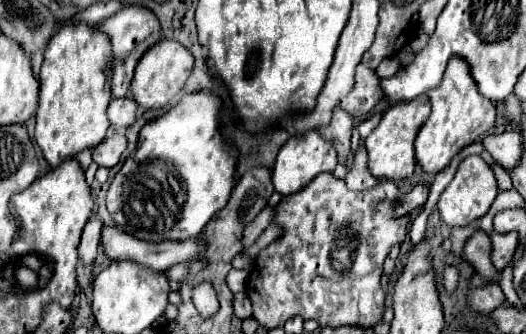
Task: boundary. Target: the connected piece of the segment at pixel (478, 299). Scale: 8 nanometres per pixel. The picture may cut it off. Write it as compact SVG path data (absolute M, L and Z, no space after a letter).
M493 282L493 284L485 284L481 288L473 288L469 292L467 300L469 300L469 304L471 304L473 310L487 314L487 312L495 310L499 304L505 302L505 294L503 294L501 286Z

